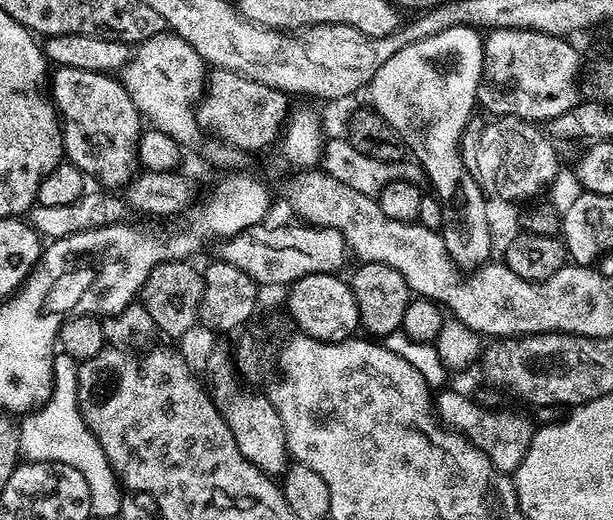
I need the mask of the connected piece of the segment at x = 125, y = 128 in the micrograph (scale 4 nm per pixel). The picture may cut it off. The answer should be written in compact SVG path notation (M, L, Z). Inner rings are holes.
M57 66L53 71L55 71L53 75L52 72L50 75L50 83L52 79L50 99L60 116L67 162L74 164L79 171L83 171L89 180L97 179L100 182L97 184L101 188L118 189L116 187L130 183L138 171L136 146L140 144L142 116L123 82L112 75L90 73L86 69Z

